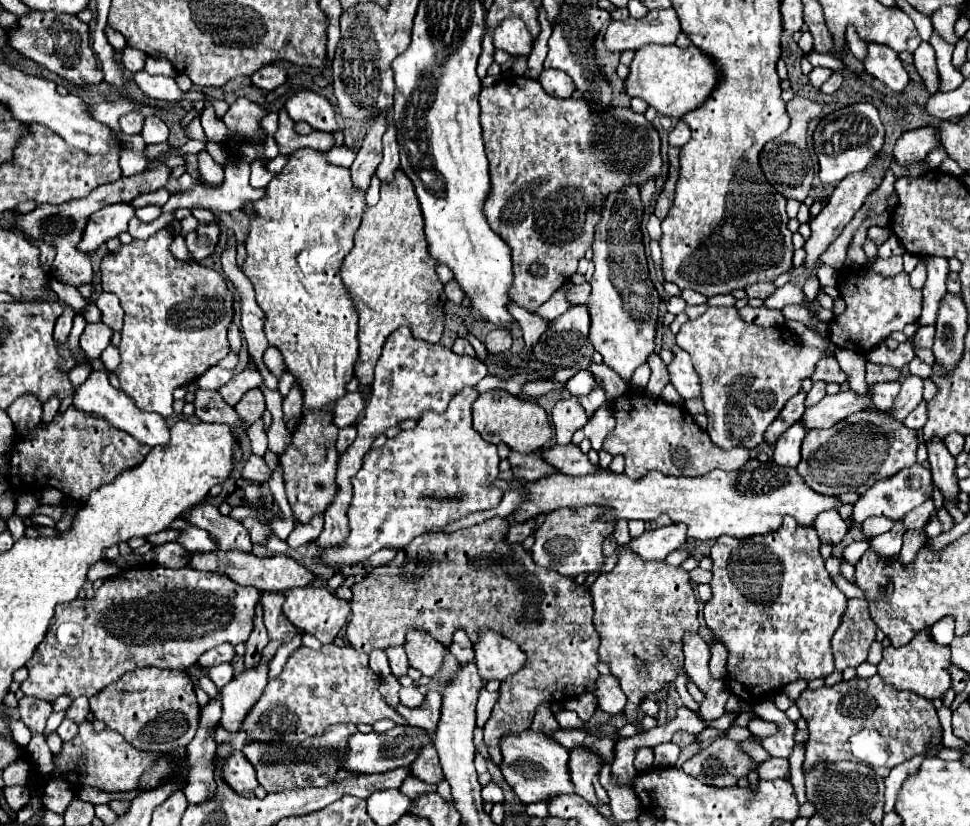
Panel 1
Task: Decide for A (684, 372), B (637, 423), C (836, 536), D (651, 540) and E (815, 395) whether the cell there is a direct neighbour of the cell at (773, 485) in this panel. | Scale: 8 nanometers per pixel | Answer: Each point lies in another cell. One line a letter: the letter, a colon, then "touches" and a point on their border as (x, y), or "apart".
A: apart
B: touches (685, 475)
C: touches (822, 512)
D: touches (684, 527)
E: apart

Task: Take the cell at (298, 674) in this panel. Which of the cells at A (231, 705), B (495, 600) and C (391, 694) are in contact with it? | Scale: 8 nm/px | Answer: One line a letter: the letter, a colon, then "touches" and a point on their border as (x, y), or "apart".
A: touches (252, 704)
B: touches (357, 649)
C: touches (383, 695)

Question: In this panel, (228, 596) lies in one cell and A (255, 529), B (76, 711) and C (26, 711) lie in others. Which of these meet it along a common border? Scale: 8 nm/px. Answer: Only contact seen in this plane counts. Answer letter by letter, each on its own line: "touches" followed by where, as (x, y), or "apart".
A: apart
B: touches (81, 696)
C: touches (38, 698)

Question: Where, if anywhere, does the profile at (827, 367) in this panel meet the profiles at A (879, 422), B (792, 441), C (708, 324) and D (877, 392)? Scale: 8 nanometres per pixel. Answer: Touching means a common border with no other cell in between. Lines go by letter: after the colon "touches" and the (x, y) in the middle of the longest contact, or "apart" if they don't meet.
A: apart
B: apart
C: touches (815, 366)
D: apart

